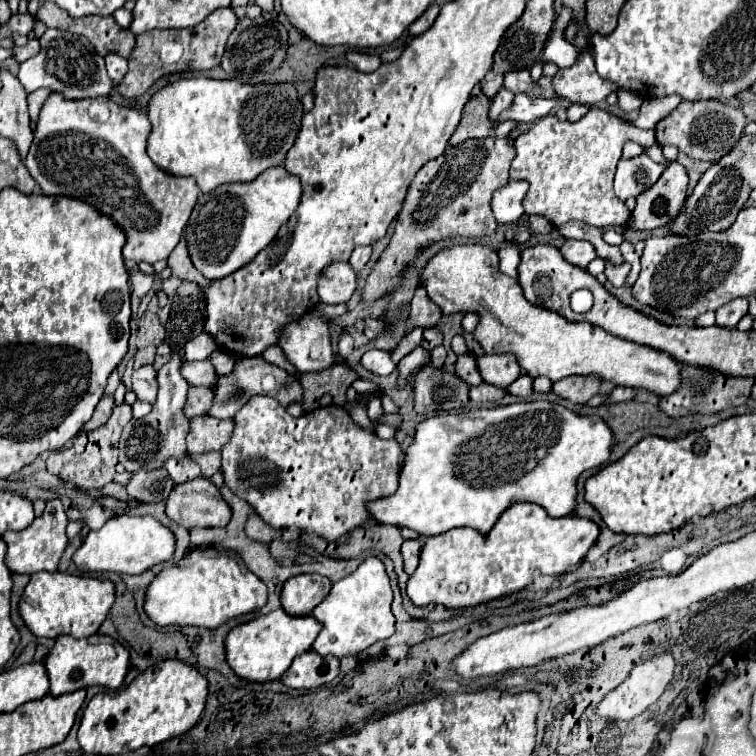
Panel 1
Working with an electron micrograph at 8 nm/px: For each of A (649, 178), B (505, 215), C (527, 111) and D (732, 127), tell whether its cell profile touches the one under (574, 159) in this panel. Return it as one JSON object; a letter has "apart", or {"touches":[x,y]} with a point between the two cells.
{"A":{"touches":[613,183]},"B":{"touches":[525,193]},"C":{"touches":[542,116]},"D":{"touches":[655,135]}}

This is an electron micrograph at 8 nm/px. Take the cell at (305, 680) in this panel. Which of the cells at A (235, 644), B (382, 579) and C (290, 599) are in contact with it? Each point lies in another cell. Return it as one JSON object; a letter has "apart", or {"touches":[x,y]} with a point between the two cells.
{"A":{"touches":[291,662]},"B":{"touches":[325,655]},"C":"apart"}

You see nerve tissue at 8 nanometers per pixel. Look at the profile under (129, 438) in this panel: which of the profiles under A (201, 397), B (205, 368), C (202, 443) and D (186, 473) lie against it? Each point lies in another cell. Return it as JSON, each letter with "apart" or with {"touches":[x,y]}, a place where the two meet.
{"A":{"touches":[184,405]},"B":{"touches":[182,374]},"C":{"touches":[185,439]},"D":{"touches":[176,459]}}

